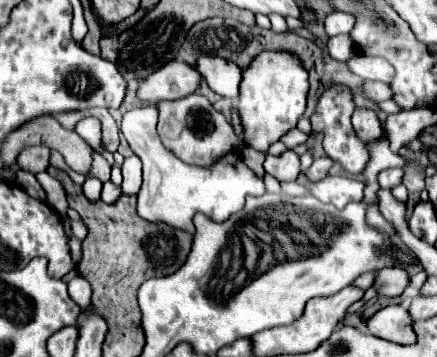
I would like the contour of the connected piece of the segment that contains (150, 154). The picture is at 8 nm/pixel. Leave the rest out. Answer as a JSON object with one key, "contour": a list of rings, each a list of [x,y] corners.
{"contour":[[[144,106],[138,110],[130,110],[122,120],[122,134],[128,144],[136,152],[136,156],[144,164],[144,182],[138,192],[138,214],[148,222],[166,222],[174,228],[182,228],[194,232],[192,218],[196,212],[206,214],[212,220],[226,220],[234,212],[244,208],[244,200],[248,194],[260,196],[266,192],[264,180],[256,176],[242,160],[240,150],[230,150],[212,166],[192,166],[176,158],[176,154],[168,152],[160,142],[156,132],[156,106]]]}

